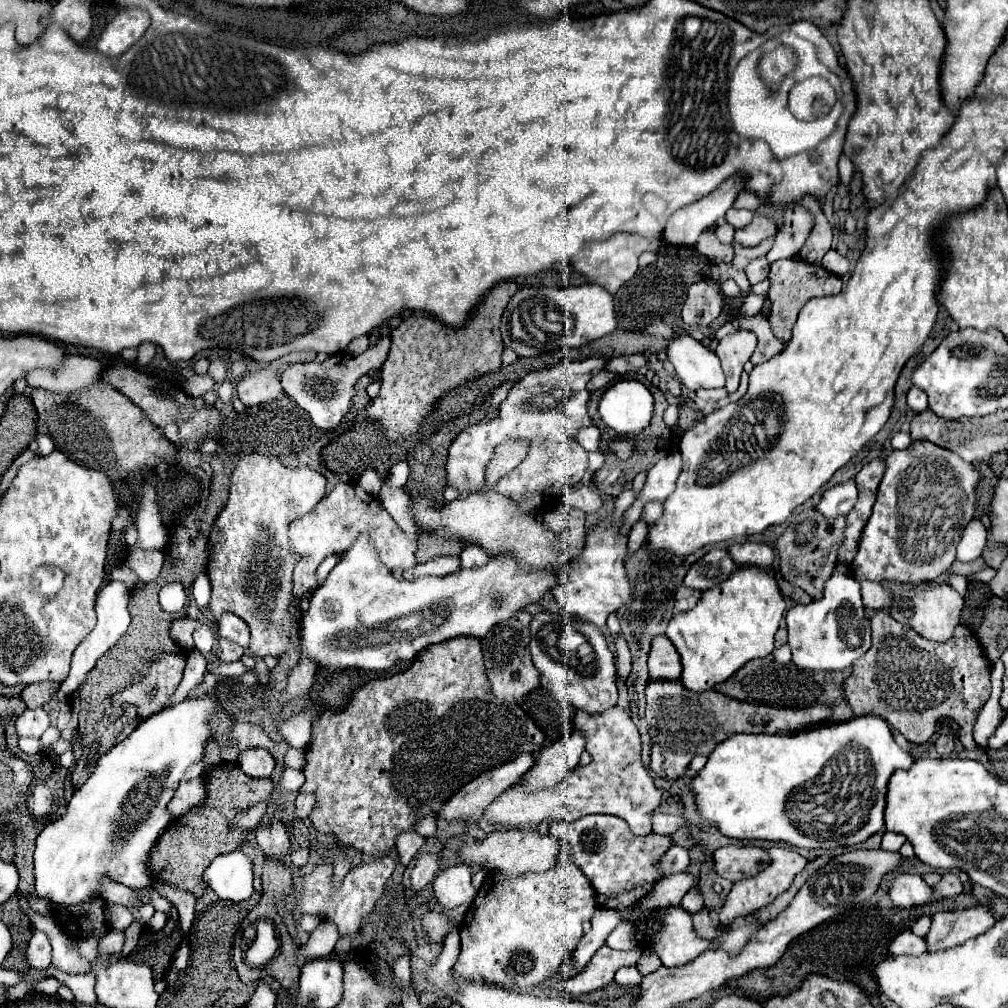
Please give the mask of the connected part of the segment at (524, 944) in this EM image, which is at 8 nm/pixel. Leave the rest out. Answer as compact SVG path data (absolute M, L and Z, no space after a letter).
M557 863L549 871L523 873L517 877L491 871L475 901L471 903L465 921L459 927L461 955L453 971L457 977L463 977L467 981L483 981L513 991L531 989L541 981L555 977L563 969L565 961L569 959L571 951L577 947L583 935L583 921L591 921L597 909L597 893L577 865Z

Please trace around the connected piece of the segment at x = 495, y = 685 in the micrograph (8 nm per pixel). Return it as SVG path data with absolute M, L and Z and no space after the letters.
M525 609L517 611L511 619L495 625L487 637L481 639L483 647L483 659L487 667L487 677L491 683L491 691L495 697L503 701L517 703L521 701L527 693L539 687L539 671L535 669L529 653L529 623L533 615L527 613Z

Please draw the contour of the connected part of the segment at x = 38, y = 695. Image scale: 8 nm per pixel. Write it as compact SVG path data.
M35 683L35 685L27 685L22 691L22 699L28 709L35 709L45 705L55 693L59 691L59 683Z

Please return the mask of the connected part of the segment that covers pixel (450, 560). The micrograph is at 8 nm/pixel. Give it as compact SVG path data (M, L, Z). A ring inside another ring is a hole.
M435 557L427 563L421 563L421 565L415 565L411 569L407 569L403 573L403 577L407 581L413 581L417 577L423 577L423 575L437 575L437 577L443 577L443 575L449 575L453 571L459 569L459 557Z

